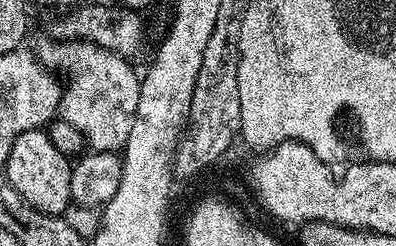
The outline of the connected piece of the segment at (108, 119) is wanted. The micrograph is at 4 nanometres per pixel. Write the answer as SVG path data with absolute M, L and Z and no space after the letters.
M49 40L36 49L42 64L51 71L63 69L66 73L78 73L74 82L63 88L57 116L72 123L72 127L84 135L87 146L93 152L121 150L132 132L132 119L136 119L136 107L140 103L142 83L139 74L130 70L131 62L127 58L101 49L90 41Z

